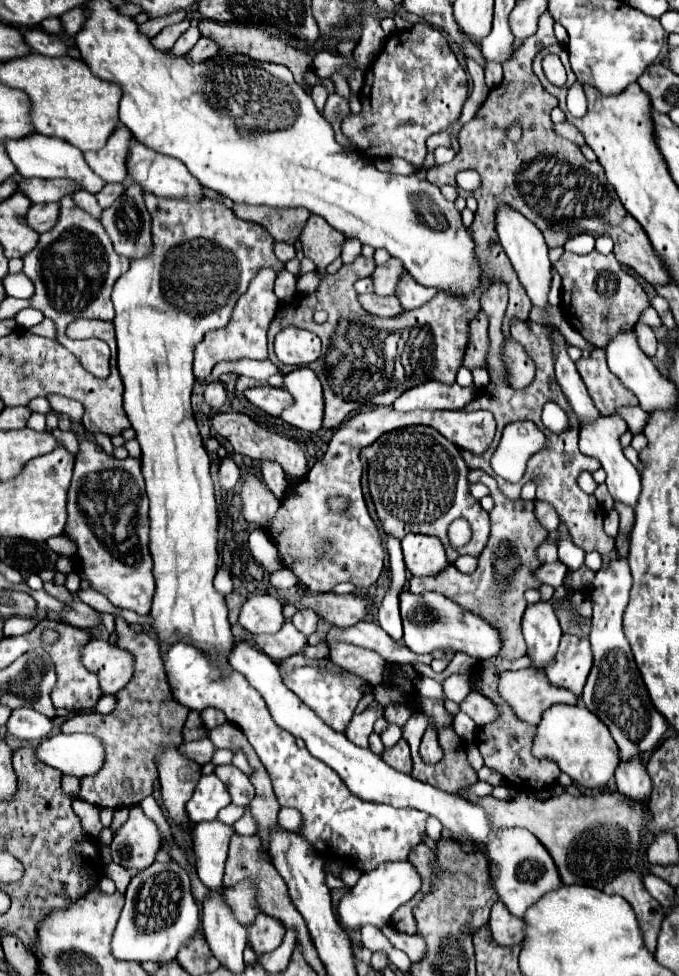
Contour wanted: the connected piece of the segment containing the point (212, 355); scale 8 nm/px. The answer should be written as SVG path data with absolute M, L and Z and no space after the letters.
M263 268L255 280L249 284L249 290L241 300L237 302L237 308L233 310L233 320L225 328L213 330L205 334L205 340L197 344L195 348L195 362L193 362L193 372L197 380L205 380L213 366L221 360L239 360L239 358L253 358L253 360L267 360L267 330L273 320L273 316L279 310L279 300L273 294L273 282L275 282L275 272L269 268Z

